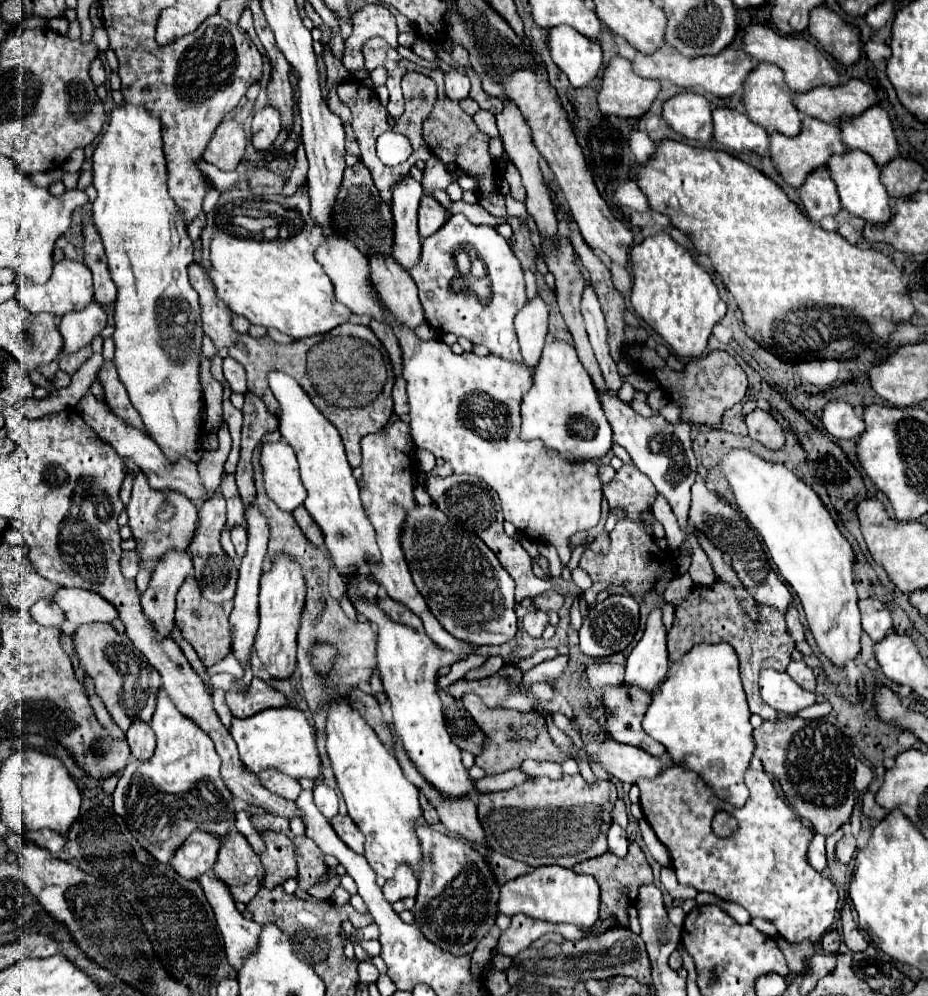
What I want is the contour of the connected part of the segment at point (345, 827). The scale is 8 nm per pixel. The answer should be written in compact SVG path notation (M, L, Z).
M338 814L337 817L331 819L331 825L333 825L333 829L337 831L338 837L347 847L351 847L351 849L355 849L355 853L363 855L365 837L363 837L363 833L359 831L359 827L353 823L351 817Z

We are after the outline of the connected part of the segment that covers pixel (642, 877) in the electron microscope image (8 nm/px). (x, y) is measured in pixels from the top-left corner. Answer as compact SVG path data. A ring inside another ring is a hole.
M629 843L629 853L623 857L623 859L615 859L613 853L605 853L605 855L599 855L595 859L587 859L583 863L577 863L573 867L575 873L589 873L595 877L595 881L599 883L599 889L601 889L601 901L599 901L599 909L601 909L601 917L597 923L605 921L605 919L615 919L615 925L613 927L629 927L629 909L635 905L637 901L637 895L639 895L639 887L641 885L647 885L647 883L653 883L653 873L651 873L651 867L641 851L641 847L637 843Z

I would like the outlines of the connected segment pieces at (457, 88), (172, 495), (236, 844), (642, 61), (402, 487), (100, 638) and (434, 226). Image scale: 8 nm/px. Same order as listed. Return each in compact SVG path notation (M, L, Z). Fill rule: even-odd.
M449 69L449 73L445 75L445 95L451 101L461 101L469 95L469 89L471 89L471 83L467 75L457 73L455 69Z
M139 473L135 477L133 483L133 497L127 505L127 515L129 515L129 529L131 529L131 537L135 539L137 547L135 551L139 553L139 567L147 569L149 573L155 571L157 561L169 553L169 551L185 551L195 535L195 523L197 523L197 507L179 491L155 491L147 485L147 479L143 473ZM163 501L173 501L175 505L175 517L171 521L161 523L157 519L157 511L161 509Z
M233 833L225 839L213 873L221 883L229 887L233 901L245 905L257 895L263 885L261 859L241 833ZM249 867L253 867L253 875L247 875Z
M663 45L663 47L659 47L659 51L655 51L651 55L637 53L631 63L635 67L635 73L645 77L645 79L657 79L657 81L669 79L677 87L707 91L707 93L713 93L717 97L735 95L741 89L749 71L755 67L755 61L743 49L727 47L719 55L705 55L705 57L697 57L697 59L687 59L685 55L679 55L679 51L675 51L671 45Z
M397 421L397 423L391 423L387 425L383 431L377 431L377 433L371 433L371 435L365 435L361 439L361 449L363 449L363 461L361 461L361 469L363 469L363 479L367 481L367 485L361 489L361 501L363 501L363 507L367 511L367 517L377 533L377 545L381 549L381 563L375 563L371 565L371 571L373 571L373 577L375 581L385 589L385 593L395 599L397 603L403 603L407 609L411 609L425 625L425 633L429 635L429 639L453 653L453 655L471 655L475 653L475 645L471 643L463 643L461 639L455 639L451 633L447 633L443 629L443 625L431 615L425 599L419 595L413 579L411 579L411 573L409 573L409 567L407 567L407 561L403 557L403 551L401 551L401 529L403 529L403 521L407 517L407 511L411 511L417 501L413 497L413 483L411 483L411 469L415 467L415 447L413 443L409 441L409 425L403 423L403 421Z
M107 623L81 625L75 631L75 651L85 673L93 679L95 689L103 699L109 715L123 731L127 731L135 719L147 723L151 721L155 713L155 697L163 683L155 667L151 667L151 663L143 659L143 653L131 643L131 639L127 639L127 635L117 633Z
M423 195L423 199L419 201L417 219L419 219L419 235L425 239L445 223L445 209L431 195Z

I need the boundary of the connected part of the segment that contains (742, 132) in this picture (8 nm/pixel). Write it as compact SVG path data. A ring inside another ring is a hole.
M727 107L713 109L713 139L731 151L755 151L755 153L763 155L769 149L769 143L767 143L769 133L763 127L749 121L745 113L737 113L737 111L727 109Z

